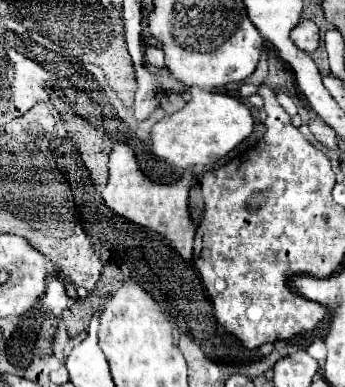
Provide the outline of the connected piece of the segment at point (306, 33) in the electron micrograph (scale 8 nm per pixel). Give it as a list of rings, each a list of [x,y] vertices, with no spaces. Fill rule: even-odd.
[[[300,21],[300,23],[296,25],[296,29],[292,29],[290,37],[292,37],[294,45],[296,45],[298,49],[306,51],[306,53],[312,53],[312,51],[318,49],[318,41],[320,41],[320,37],[318,37],[318,27],[316,27],[316,23],[312,23],[312,21]]]

